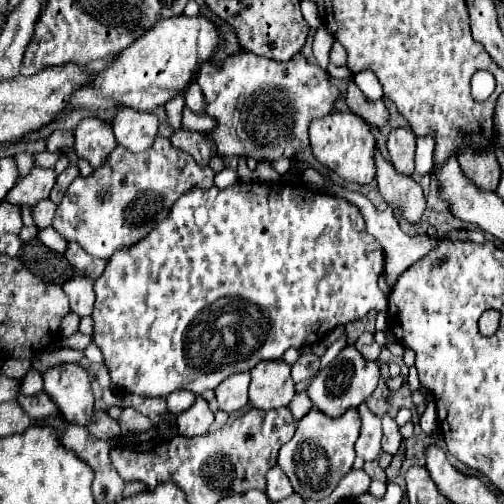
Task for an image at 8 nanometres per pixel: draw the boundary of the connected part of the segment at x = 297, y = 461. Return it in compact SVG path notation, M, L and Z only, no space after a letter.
M313 408L305 418L299 420L295 436L281 448L277 462L289 476L295 492L299 492L305 500L323 500L335 490L341 476L345 476L353 466L353 444L359 436L359 426L361 420L355 408L349 408L339 418L331 418Z

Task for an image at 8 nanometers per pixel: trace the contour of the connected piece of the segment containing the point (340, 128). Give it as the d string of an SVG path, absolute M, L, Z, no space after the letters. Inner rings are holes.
M331 112L325 118L319 118L309 128L309 140L313 156L319 164L327 170L339 174L343 180L369 184L375 178L375 154L377 154L377 140L363 118L353 112Z

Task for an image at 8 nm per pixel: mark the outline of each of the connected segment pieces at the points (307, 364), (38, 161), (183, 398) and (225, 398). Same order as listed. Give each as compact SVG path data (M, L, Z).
M313 352L303 354L293 366L291 366L291 376L295 382L307 380L311 376L315 376L319 372L319 356L315 356Z
M44 151L33 155L35 166L41 168L54 168L59 158L64 156L63 152L50 153Z
M187 390L171 392L171 396L167 396L167 408L169 408L169 412L179 414L179 412L187 410L193 404L193 400L195 400L193 392L187 392Z
M231 374L223 384L215 388L219 410L231 414L241 410L247 404L247 388L249 388L249 374Z

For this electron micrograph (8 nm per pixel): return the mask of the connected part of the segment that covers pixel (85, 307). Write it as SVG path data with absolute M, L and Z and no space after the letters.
M73 276L63 284L63 290L71 300L71 312L79 316L91 316L93 302L95 302L93 284L95 280L89 276Z

